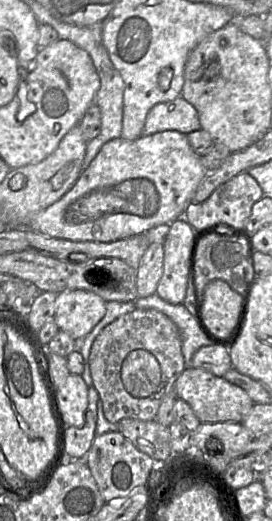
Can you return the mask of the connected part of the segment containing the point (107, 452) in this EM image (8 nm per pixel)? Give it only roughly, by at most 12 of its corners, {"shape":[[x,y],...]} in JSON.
{"shape":[[120,431],[84,458],[105,502],[152,478],[157,462]]}

